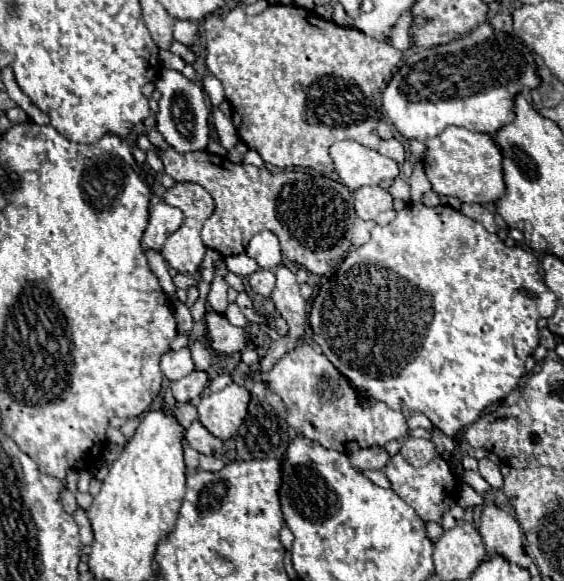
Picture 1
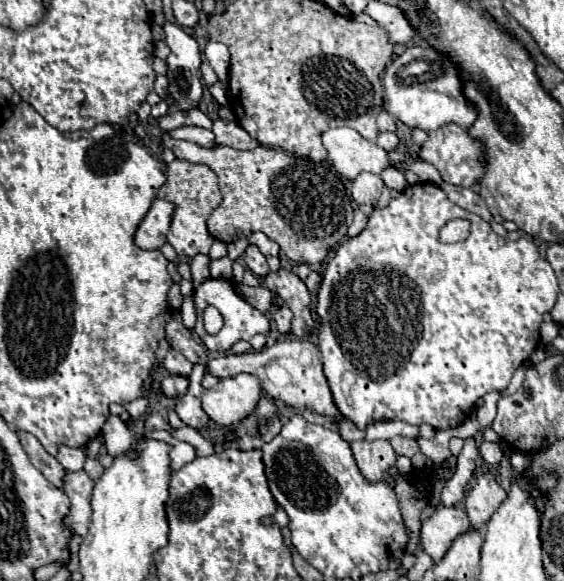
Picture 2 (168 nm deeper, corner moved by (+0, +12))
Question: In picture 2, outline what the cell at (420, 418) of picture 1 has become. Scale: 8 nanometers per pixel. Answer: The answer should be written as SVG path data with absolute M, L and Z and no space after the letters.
M381 420L381 422L375 422L375 424L367 426L367 430L365 430L365 440L367 442L373 442L373 440L391 440L395 436L417 438L419 436L419 428L417 426L411 426L407 422Z

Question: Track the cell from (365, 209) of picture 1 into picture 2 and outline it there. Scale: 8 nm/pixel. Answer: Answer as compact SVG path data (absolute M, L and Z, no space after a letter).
M361 172L351 186L351 196L357 204L375 204L383 192L383 180L371 172Z

